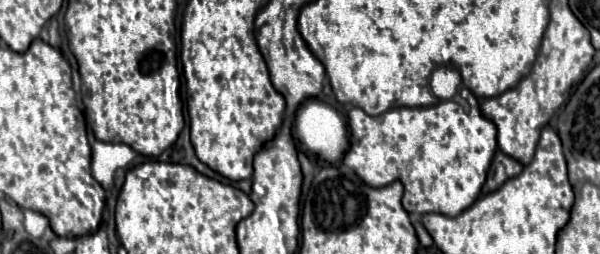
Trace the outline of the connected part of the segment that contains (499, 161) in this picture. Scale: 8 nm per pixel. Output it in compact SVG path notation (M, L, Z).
M496 151L482 193L492 193L492 191L496 191L506 179L518 175L518 173L522 171L522 167L524 167L524 165L522 165L520 161L516 161L514 157L506 155L506 153L502 153L502 151Z

